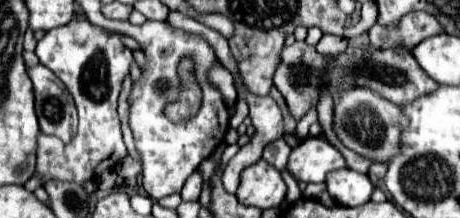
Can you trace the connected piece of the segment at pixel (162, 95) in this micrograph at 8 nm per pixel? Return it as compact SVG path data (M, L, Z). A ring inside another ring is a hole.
M109 18L97 20L97 26L105 30L119 30L127 36L133 36L145 52L147 64L143 68L141 80L133 86L131 92L131 106L129 106L129 122L135 138L135 148L143 160L143 188L153 200L159 200L167 194L179 192L189 174L197 170L197 166L223 142L229 130L229 108L223 102L223 96L217 86L213 86L207 78L211 66L217 62L213 46L197 34L187 34L171 26L169 22L151 22L147 20L141 26L133 26L129 22L115 22ZM183 56L191 56L197 68L197 80L203 88L205 102L199 114L189 120L187 124L169 124L163 114L167 102L175 100L179 94L179 78L177 78L177 64Z

